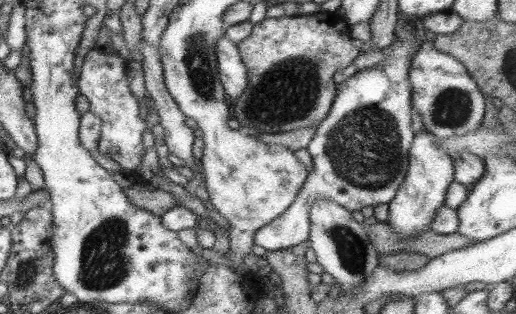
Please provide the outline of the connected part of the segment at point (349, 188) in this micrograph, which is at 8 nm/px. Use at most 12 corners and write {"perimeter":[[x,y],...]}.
{"perimeter":[[410,33],[337,83],[294,202],[256,230],[307,244],[308,211],[388,204],[408,168]]}

